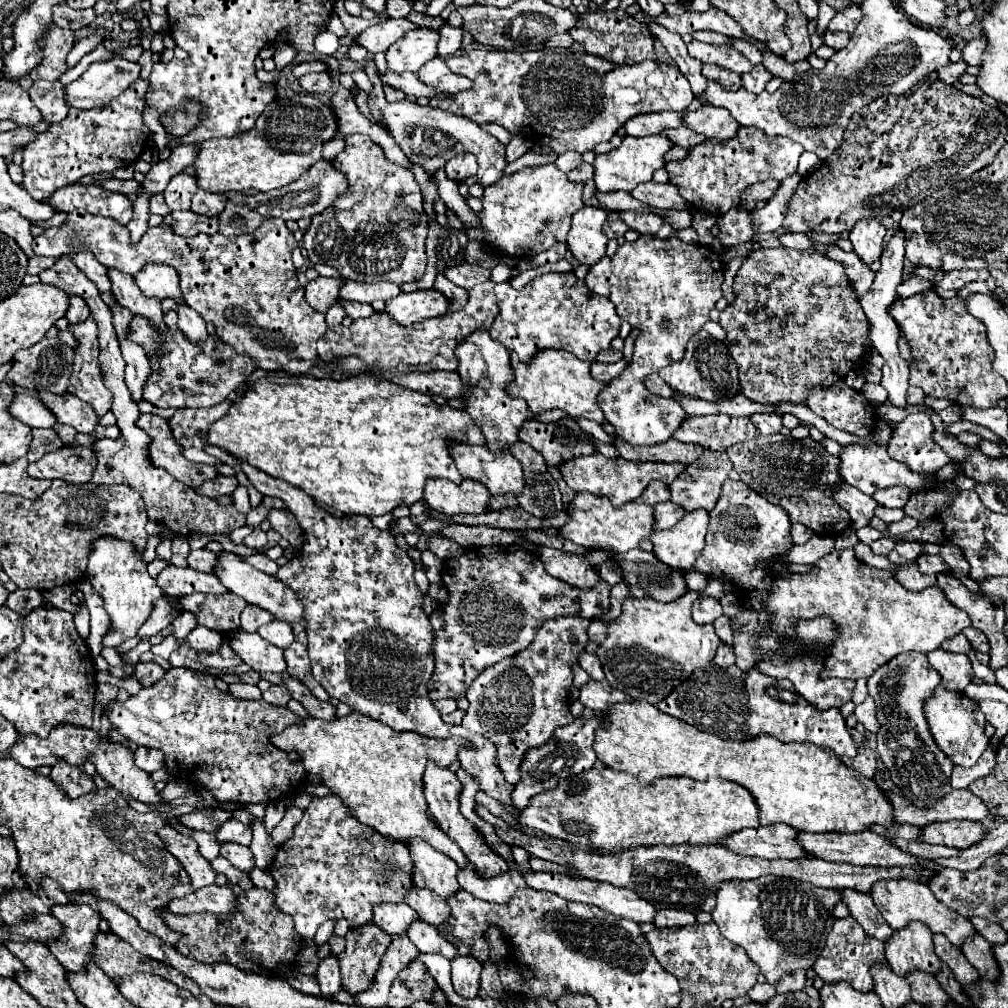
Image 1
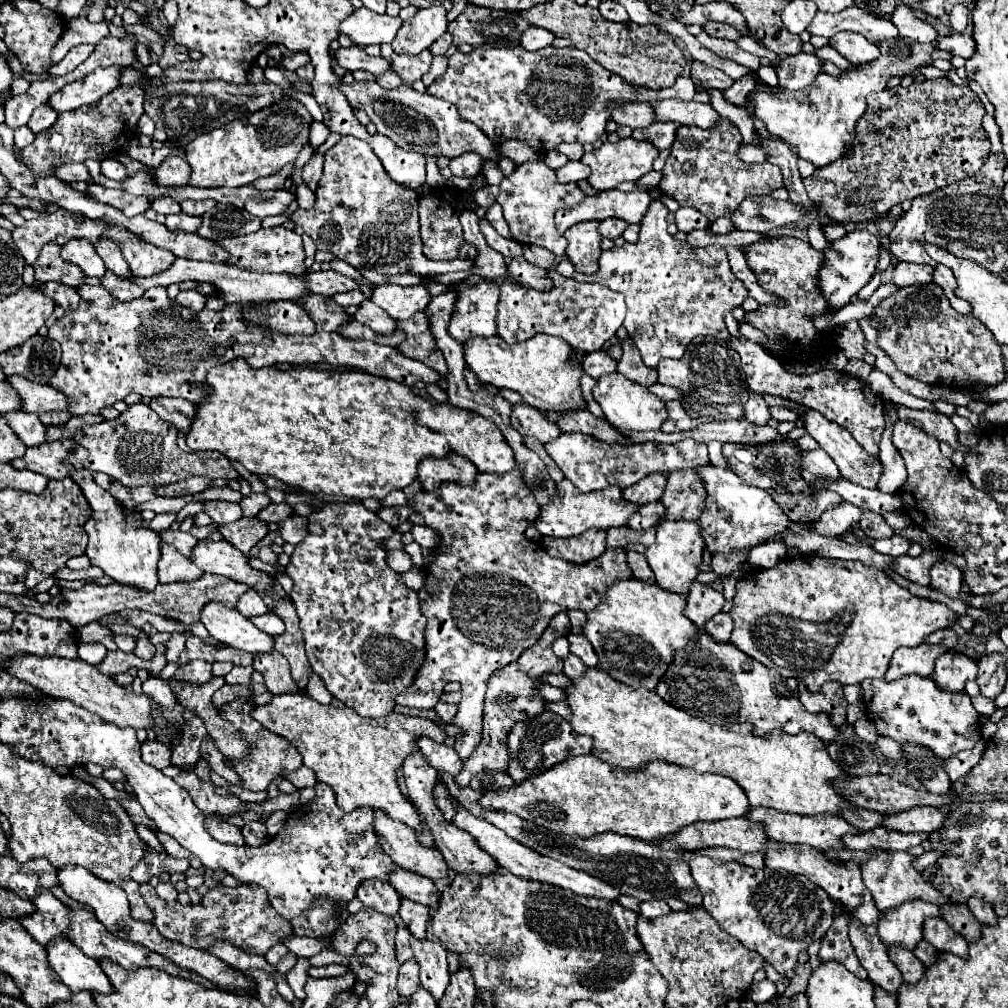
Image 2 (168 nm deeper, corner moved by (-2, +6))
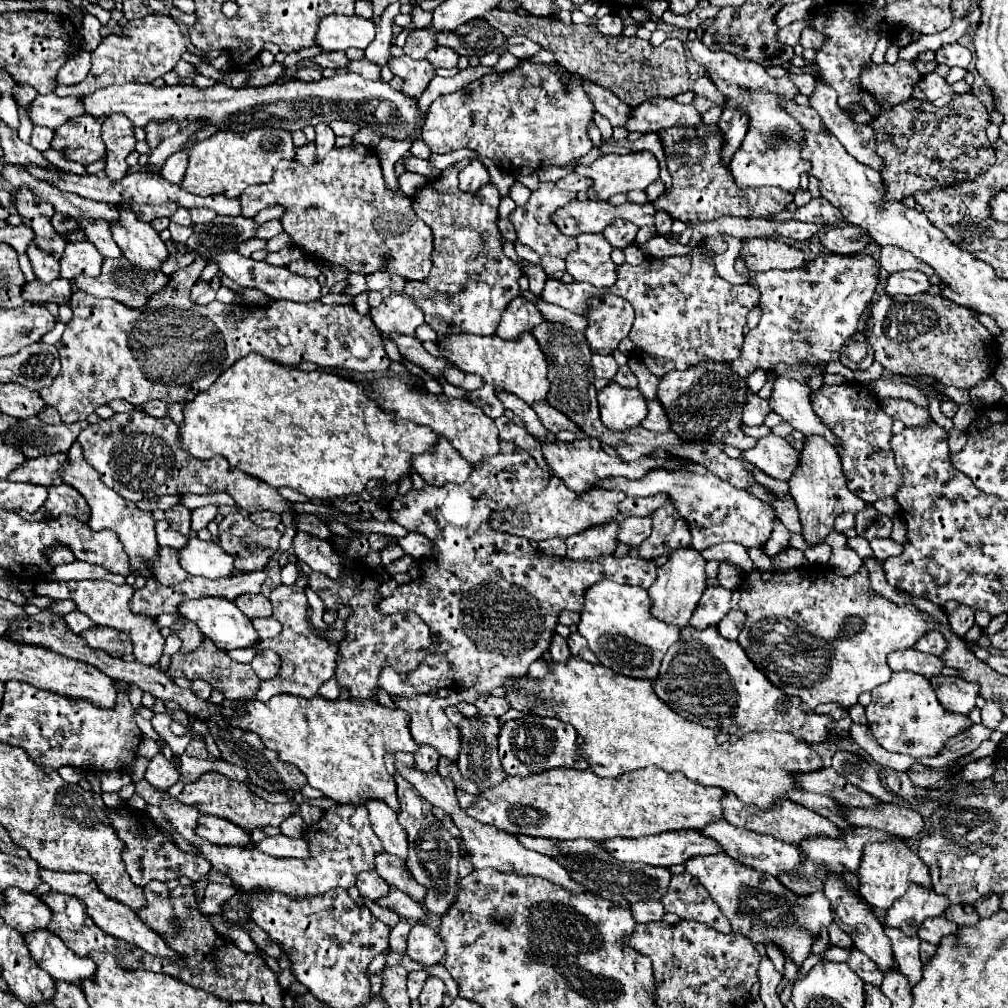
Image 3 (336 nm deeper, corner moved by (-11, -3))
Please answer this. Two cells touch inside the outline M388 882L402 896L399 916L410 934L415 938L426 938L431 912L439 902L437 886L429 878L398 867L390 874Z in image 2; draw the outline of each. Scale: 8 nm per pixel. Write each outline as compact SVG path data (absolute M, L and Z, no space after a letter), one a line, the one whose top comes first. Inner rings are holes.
M395 867L388 877L388 882L402 897L430 907L433 911L438 906L438 890L429 878L420 876L411 870Z
M402 897L402 904L399 908L399 916L410 934L415 938L426 938L426 929L432 910L428 906L408 900Z

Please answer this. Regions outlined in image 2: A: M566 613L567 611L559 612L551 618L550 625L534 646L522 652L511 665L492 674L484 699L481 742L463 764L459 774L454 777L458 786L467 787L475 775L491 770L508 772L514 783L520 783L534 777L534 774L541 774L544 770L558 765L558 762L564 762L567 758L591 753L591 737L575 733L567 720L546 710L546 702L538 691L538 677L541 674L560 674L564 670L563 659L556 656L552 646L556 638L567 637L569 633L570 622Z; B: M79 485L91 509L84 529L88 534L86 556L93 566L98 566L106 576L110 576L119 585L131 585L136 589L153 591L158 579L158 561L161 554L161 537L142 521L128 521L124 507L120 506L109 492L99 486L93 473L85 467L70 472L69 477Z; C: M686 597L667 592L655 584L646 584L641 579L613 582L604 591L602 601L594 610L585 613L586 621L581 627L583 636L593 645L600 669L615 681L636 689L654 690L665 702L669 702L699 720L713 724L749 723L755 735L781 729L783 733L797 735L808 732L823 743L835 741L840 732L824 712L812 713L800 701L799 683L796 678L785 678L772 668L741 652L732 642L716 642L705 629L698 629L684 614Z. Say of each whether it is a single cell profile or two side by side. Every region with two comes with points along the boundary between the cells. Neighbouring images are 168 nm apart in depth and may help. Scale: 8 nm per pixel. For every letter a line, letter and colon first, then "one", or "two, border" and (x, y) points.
A: two, border (545, 710), (527, 720), (517, 721), (506, 734), (505, 744), (509, 755), (507, 771)
B: one
C: two, border (698, 629), (694, 638), (673, 652), (672, 659), (654, 690)

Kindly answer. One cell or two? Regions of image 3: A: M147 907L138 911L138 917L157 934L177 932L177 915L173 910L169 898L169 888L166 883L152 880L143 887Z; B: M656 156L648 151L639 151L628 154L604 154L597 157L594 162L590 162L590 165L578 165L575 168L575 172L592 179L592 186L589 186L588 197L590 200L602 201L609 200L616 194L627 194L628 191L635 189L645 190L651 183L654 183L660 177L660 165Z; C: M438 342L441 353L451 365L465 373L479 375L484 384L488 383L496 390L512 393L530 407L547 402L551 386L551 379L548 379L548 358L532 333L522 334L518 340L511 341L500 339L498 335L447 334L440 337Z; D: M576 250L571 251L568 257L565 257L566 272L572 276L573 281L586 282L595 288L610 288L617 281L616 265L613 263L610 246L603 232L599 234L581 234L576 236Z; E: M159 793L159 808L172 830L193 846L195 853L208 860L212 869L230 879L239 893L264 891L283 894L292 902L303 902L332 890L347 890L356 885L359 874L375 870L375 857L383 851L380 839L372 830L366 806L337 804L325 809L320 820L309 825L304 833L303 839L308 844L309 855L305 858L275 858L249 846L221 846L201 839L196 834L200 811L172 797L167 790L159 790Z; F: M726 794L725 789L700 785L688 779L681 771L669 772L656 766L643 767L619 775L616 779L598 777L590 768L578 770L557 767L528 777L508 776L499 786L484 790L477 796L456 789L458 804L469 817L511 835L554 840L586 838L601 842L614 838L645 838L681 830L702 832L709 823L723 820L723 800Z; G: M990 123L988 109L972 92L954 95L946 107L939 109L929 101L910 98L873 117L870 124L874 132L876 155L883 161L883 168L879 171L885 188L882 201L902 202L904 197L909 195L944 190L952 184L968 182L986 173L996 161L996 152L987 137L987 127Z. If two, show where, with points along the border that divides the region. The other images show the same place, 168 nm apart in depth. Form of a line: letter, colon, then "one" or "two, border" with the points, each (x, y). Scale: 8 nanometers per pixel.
A: one
B: one
C: one
D: one
E: one
F: one
G: one

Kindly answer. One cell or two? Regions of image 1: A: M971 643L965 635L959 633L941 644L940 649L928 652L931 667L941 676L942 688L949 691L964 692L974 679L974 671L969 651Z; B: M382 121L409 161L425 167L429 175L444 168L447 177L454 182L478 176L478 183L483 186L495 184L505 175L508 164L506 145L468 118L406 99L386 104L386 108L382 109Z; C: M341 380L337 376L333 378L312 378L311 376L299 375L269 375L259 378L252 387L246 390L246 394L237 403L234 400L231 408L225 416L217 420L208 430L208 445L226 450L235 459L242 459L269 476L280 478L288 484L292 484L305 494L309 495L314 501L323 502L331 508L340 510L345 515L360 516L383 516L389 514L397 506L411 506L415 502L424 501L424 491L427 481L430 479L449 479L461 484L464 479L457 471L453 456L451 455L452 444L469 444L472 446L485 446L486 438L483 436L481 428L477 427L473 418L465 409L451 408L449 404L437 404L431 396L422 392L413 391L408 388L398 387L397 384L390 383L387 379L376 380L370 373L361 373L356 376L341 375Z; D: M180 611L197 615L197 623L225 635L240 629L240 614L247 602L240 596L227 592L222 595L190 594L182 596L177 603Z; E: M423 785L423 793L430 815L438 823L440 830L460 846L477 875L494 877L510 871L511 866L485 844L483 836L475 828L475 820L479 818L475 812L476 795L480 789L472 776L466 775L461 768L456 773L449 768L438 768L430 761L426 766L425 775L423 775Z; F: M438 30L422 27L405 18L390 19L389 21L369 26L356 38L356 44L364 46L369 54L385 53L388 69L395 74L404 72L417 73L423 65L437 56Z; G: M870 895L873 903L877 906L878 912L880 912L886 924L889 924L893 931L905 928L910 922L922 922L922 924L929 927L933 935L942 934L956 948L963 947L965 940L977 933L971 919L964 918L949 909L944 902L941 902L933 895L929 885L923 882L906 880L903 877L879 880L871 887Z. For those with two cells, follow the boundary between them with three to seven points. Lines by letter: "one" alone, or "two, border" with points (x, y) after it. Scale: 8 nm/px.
A: two, border (940, 649), (966, 653), (968, 655)
B: two, border (444, 167), (455, 155), (469, 152), (476, 158), (476, 175)
C: one
D: one
E: two, border (456, 773), (456, 778), (461, 785), (458, 797), (459, 811), (474, 826)
F: two, border (421, 26), (408, 31), (397, 39), (385, 52)
G: one

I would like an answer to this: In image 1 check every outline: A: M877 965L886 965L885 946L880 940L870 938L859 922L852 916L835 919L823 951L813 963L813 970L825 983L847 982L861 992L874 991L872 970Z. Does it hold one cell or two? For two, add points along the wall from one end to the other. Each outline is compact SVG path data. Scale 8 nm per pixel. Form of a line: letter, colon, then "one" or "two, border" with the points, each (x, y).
A: one

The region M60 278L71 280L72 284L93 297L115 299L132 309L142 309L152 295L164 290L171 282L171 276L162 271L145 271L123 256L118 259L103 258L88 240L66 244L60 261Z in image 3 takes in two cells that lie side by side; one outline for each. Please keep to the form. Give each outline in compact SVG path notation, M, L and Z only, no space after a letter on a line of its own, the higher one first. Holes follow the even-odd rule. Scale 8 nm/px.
M92 242L67 243L60 261L60 278L73 281L79 276L95 278L101 273L103 257Z
M120 256L118 259L103 258L99 276L95 278L79 276L79 278L73 279L72 284L77 285L80 290L93 295L93 297L115 299L126 307L142 309L151 296L155 295L157 291L164 290L169 282L171 282L171 276L165 275L162 271L145 271Z

